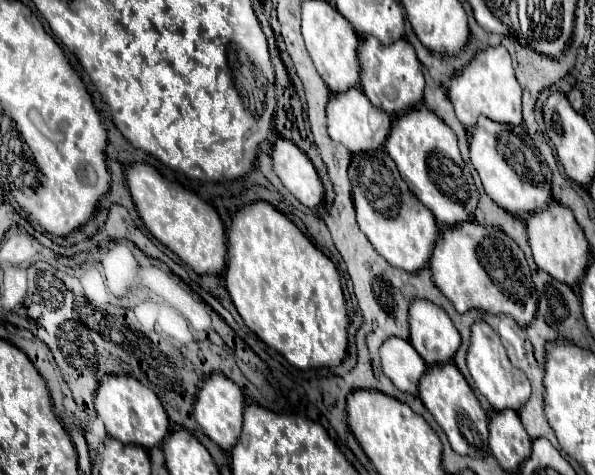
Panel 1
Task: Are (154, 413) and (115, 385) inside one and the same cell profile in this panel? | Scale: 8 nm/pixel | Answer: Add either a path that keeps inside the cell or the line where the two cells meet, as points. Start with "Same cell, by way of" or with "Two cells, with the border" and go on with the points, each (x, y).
Same cell, by way of (147, 402)

